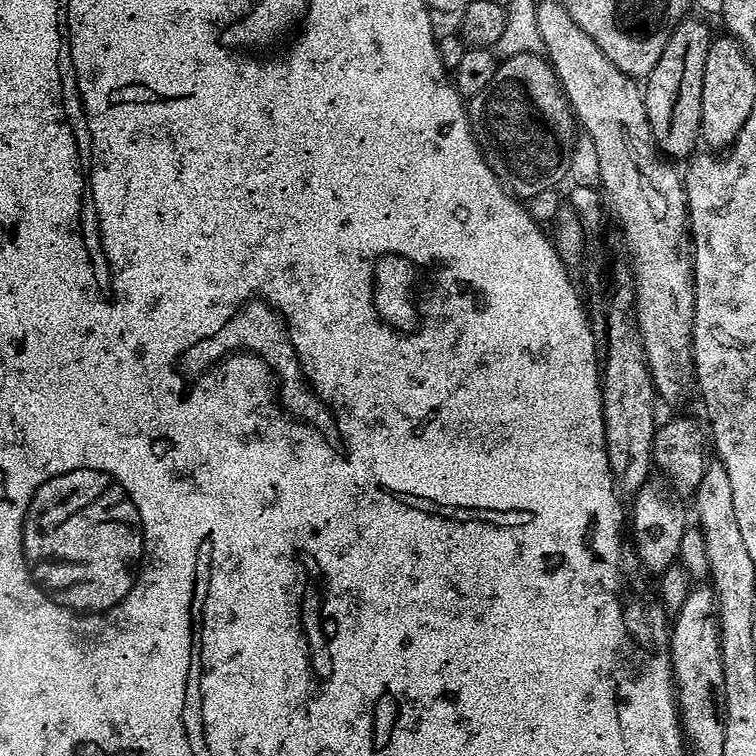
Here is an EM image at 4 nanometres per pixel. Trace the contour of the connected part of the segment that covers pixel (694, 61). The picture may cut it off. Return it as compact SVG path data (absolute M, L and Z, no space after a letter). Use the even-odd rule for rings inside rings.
M681 19L673 27L670 38L664 42L662 54L656 57L654 70L647 73L645 80L648 81L642 84L646 118L650 122L655 147L665 157L680 162L687 161L697 151L701 139L702 78L710 43L707 26L700 20L688 19Z

